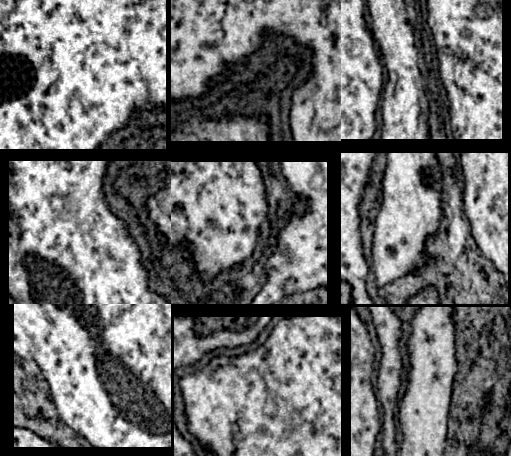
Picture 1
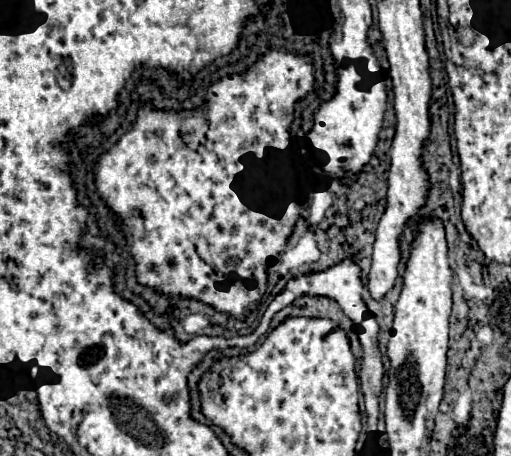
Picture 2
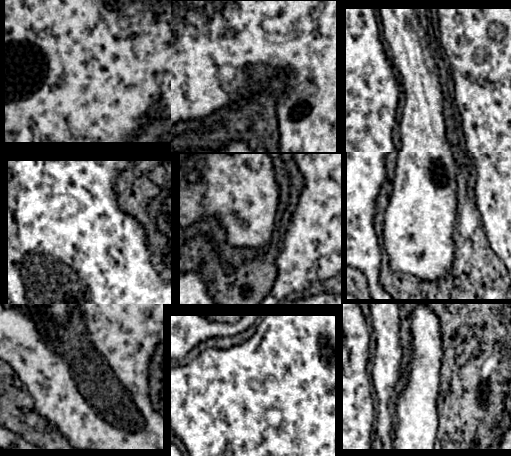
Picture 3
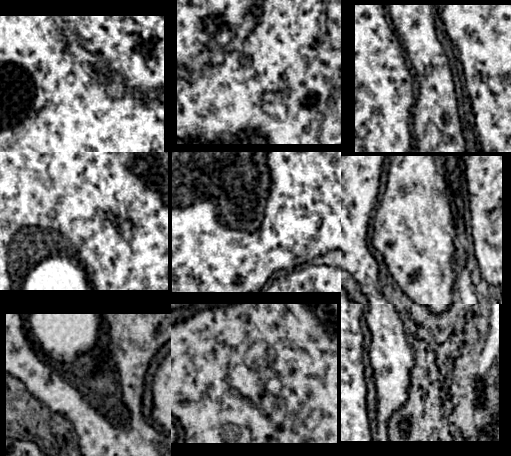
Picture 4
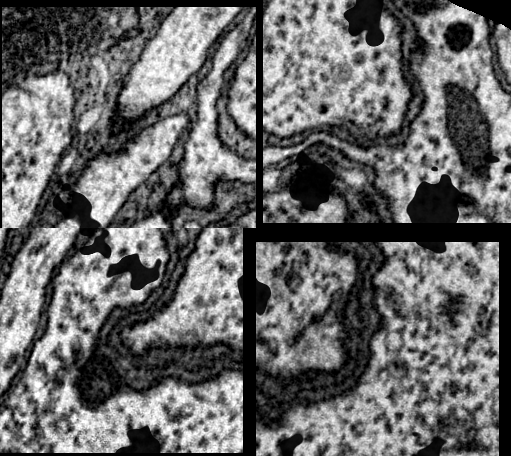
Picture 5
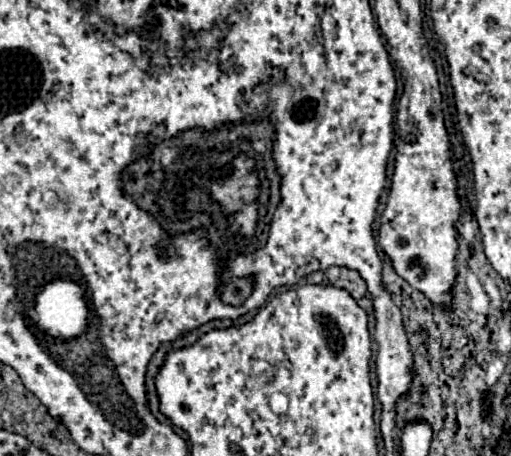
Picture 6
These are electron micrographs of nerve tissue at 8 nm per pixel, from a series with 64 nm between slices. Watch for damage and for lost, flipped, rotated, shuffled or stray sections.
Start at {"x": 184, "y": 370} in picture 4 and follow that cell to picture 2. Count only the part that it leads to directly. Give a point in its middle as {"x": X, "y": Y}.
{"x": 294, "y": 405}

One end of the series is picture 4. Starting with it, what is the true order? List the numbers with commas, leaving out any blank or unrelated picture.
4, 6, 3, 1, 5, 2

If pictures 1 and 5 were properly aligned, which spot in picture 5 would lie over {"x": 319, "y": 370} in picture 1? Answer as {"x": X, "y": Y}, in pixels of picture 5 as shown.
{"x": 278, "y": 80}

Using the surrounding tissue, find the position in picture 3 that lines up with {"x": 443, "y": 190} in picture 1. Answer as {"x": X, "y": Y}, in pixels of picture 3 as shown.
{"x": 452, "y": 184}

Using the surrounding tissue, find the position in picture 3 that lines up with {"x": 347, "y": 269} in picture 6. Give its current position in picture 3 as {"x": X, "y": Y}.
{"x": 353, "y": 264}

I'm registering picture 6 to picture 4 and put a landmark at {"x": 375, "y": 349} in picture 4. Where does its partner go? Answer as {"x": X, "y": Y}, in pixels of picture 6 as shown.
{"x": 387, "y": 365}

